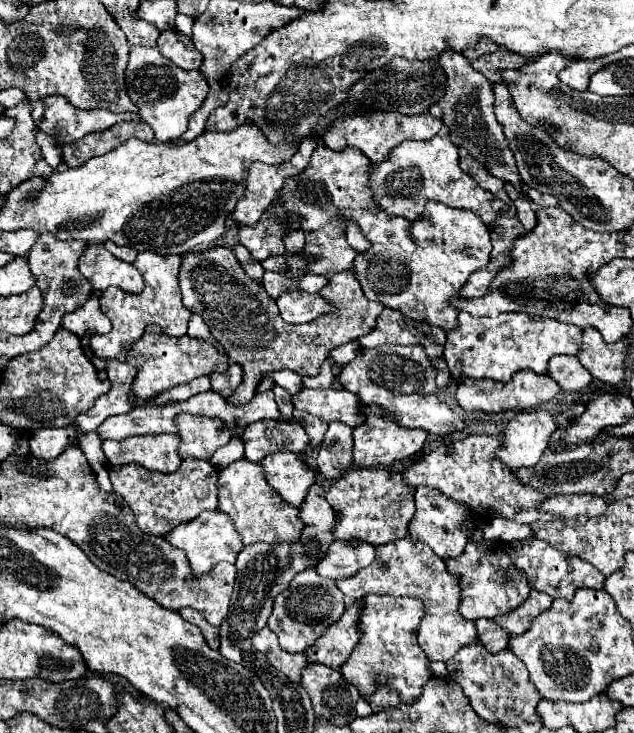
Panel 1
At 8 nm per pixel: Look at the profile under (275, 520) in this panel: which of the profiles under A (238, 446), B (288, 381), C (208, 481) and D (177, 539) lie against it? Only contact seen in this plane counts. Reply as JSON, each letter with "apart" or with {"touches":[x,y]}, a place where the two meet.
{"A":{"touches":[230,464]},"B":"apart","C":{"touches":[216,491]},"D":{"touches":[233,525]}}

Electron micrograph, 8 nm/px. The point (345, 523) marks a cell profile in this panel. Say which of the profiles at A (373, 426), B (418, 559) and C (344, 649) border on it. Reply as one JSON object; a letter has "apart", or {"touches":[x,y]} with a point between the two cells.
{"A":{"touches":[370,467]},"B":{"touches":[392,541]},"C":"apart"}

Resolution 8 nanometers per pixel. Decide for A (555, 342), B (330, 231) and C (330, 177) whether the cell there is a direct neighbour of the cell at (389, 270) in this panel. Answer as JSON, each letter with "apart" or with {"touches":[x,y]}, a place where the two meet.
{"A":{"touches":[456,325]},"B":{"touches":[353,261]},"C":{"touches":[398,243]}}

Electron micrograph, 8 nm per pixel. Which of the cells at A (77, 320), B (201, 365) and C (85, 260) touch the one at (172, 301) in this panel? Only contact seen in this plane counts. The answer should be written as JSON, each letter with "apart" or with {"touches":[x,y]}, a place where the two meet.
{"A":{"touches":[106,316]},"B":{"touches":[145,330]},"C":{"touches":[125,290]}}

